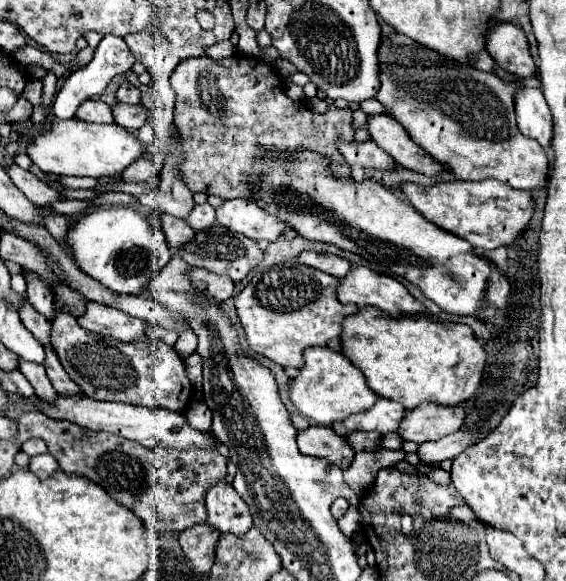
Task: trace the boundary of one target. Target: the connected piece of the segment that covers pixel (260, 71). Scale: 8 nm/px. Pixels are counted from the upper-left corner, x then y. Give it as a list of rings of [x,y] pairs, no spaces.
[[[234,52],[230,58],[212,60],[212,58],[196,58],[196,60],[182,60],[174,74],[170,76],[172,88],[176,92],[176,108],[174,108],[174,124],[182,134],[182,162],[174,168],[176,174],[186,182],[190,192],[204,192],[214,194],[224,200],[230,198],[254,198],[256,184],[264,180],[264,172],[268,172],[266,154],[280,152],[292,154],[296,150],[308,150],[314,154],[322,154],[328,158],[332,174],[336,178],[352,178],[350,166],[344,162],[336,142],[354,140],[352,130],[352,110],[350,108],[336,108],[330,106],[324,114],[302,106],[302,102],[290,100],[284,94],[284,80],[272,66],[264,64],[260,58],[246,56],[242,52]]]

